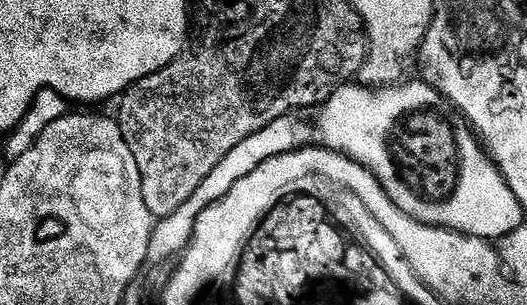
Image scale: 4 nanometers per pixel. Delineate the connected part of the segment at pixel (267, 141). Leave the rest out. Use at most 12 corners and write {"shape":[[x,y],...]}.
{"shape":[[279,118],[244,140],[174,216],[152,228],[153,263],[183,255],[198,216],[254,168],[309,145]]}

